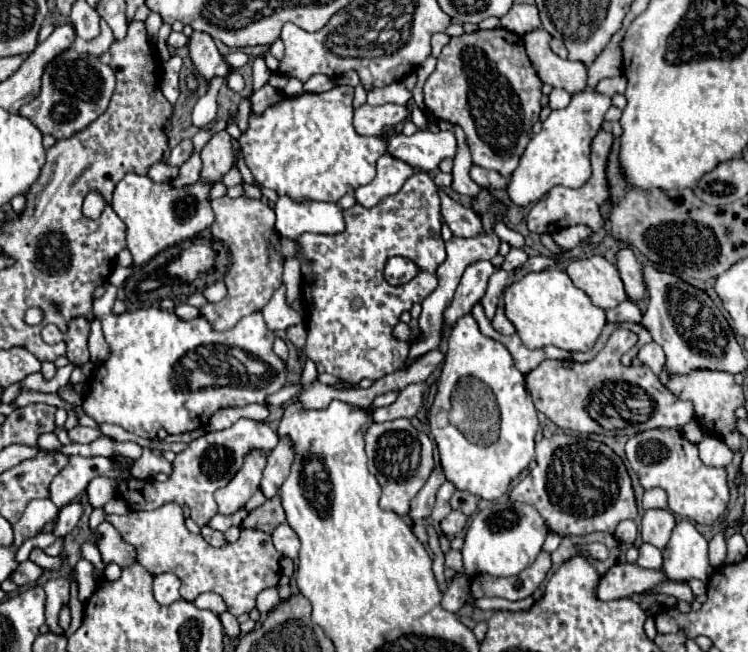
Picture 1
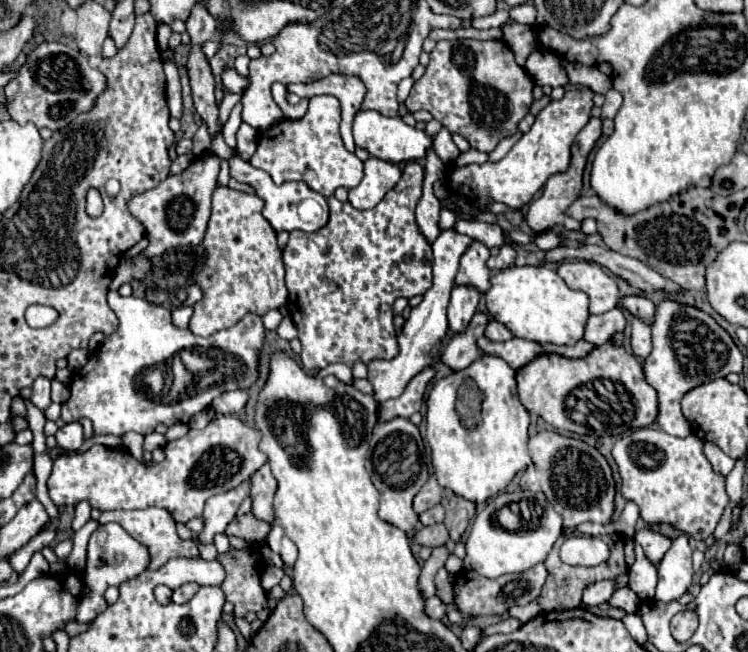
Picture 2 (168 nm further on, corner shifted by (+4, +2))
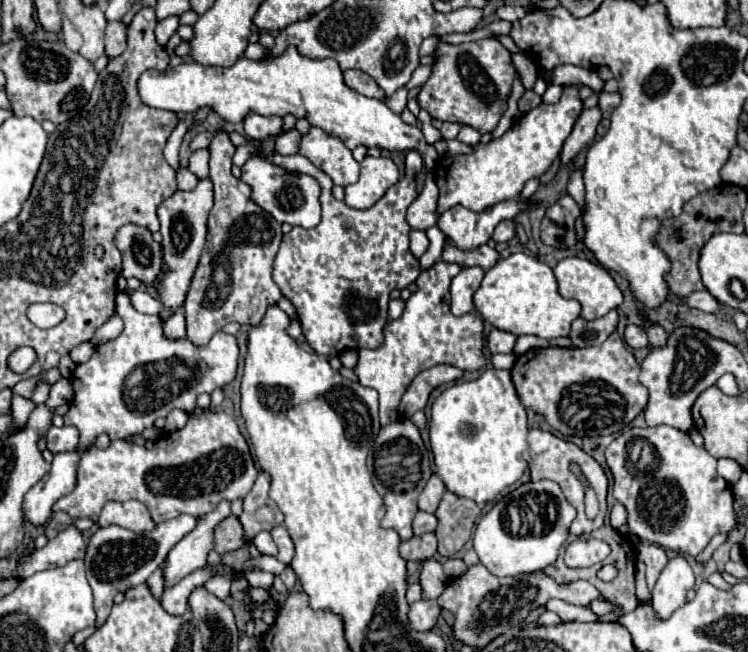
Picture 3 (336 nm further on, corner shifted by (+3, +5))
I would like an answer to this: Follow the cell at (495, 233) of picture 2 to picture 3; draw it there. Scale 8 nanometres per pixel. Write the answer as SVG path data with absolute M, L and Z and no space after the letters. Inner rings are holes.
M502 220L496 226L492 240L496 240L496 242L508 242L512 236L514 236L514 222L512 220Z

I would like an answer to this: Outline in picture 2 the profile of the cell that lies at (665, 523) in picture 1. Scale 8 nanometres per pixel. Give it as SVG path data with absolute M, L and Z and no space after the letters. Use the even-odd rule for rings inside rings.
M647 527L641 529L641 531L637 531L635 541L643 547L647 559L649 559L653 565L659 565L659 561L663 559L663 555L665 555L665 553L669 551L669 547L671 547L671 539L663 537L661 533L655 533L655 531L647 529Z

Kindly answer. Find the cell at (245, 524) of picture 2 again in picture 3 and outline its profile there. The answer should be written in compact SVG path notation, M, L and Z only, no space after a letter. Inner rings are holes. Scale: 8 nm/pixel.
M228 516L226 520L222 520L216 530L214 530L214 550L218 554L236 550L240 546L246 546L250 540L244 538L244 530L242 524L238 522L236 516Z

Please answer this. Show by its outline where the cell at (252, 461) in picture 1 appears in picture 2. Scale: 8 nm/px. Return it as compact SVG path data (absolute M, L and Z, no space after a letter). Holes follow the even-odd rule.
M249 481L245 485L239 485L237 489L231 489L229 493L221 493L217 497L211 497L205 503L205 511L203 511L203 531L195 537L195 541L209 545L213 543L213 537L217 533L223 533L225 527L233 521L237 507L241 505L241 501L249 495Z

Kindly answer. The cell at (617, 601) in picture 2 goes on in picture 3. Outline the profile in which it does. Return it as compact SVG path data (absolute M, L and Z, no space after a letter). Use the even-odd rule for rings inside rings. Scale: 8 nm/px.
M598 598L598 600L594 600L592 604L590 604L590 608L596 612L596 614L608 614L608 612L616 612L618 610L618 606L614 606L614 602L606 602L604 598Z

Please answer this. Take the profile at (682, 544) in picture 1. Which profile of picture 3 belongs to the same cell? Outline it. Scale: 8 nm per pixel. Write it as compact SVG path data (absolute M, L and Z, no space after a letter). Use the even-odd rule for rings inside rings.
M678 554L668 560L652 590L652 608L660 618L668 618L686 602L686 592L694 586L694 572L688 560Z

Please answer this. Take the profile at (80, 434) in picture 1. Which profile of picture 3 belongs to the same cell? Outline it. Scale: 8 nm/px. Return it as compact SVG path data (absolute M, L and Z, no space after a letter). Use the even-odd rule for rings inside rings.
M52 426L46 432L46 438L48 438L48 450L58 454L58 452L72 452L72 450L76 450L80 434L78 434L78 430L74 430L74 426L62 426L62 428Z

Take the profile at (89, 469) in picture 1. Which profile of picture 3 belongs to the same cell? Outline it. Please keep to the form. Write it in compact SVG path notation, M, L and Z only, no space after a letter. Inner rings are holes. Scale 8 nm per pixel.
M206 412L202 418L188 418L188 424L182 430L170 432L166 436L160 436L152 448L132 444L128 440L114 440L110 442L108 448L100 450L96 446L90 446L86 450L80 450L80 460L78 460L78 480L76 486L70 494L62 496L56 504L54 510L64 510L72 518L92 518L94 522L100 516L100 510L106 502L116 500L140 500L142 504L148 506L152 518L156 524L172 520L180 514L190 514L190 516L200 516L210 510L220 500L236 500L244 498L252 484L258 478L258 468L250 456L250 448L246 438L242 436L234 416L226 412Z

